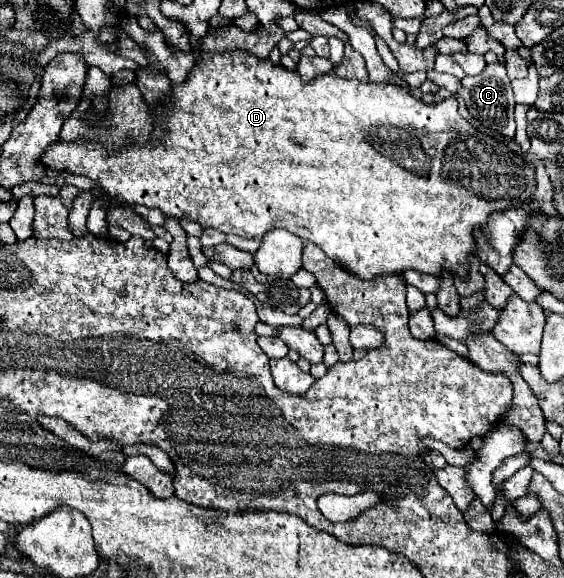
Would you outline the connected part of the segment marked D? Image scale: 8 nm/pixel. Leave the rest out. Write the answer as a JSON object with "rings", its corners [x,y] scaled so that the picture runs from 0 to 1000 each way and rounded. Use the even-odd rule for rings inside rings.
{"rings":[[[411,88],[411,92],[358,92],[358,102],[348,106],[344,123],[337,123],[330,144],[305,147],[305,168],[294,178],[294,189],[284,189],[277,202],[270,202],[277,216],[294,220],[291,247],[248,258],[220,258],[206,272],[188,272],[188,261],[177,258],[174,247],[96,247],[78,268],[74,282],[103,292],[124,296],[135,303],[152,303],[177,317],[188,330],[191,344],[206,344],[220,355],[259,355],[284,362],[291,372],[319,379],[330,375],[337,382],[355,386],[358,393],[376,393],[394,403],[411,403],[433,413],[465,413],[482,396],[511,396],[532,413],[546,413],[560,420],[585,448],[606,458],[613,469],[638,483],[667,483],[674,476],[713,476],[716,465],[734,465],[755,476],[773,476],[794,469],[812,479],[830,479],[830,445],[844,438],[844,417],[837,403],[865,382],[872,369],[890,369],[894,362],[922,362],[933,351],[943,351],[943,337],[950,330],[950,289],[929,279],[926,268],[904,261],[890,244],[840,223],[823,202],[812,196],[812,175],[794,168],[777,178],[752,178],[748,171],[734,171],[730,161],[713,147],[695,144],[638,144],[631,137],[606,137],[596,126],[582,126],[560,133],[550,144],[535,144],[532,130],[511,123],[504,116],[486,116],[475,102],[457,106],[447,92]]]}

